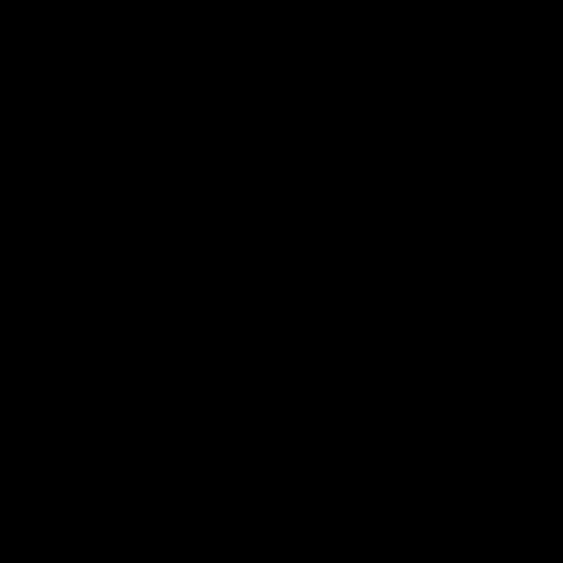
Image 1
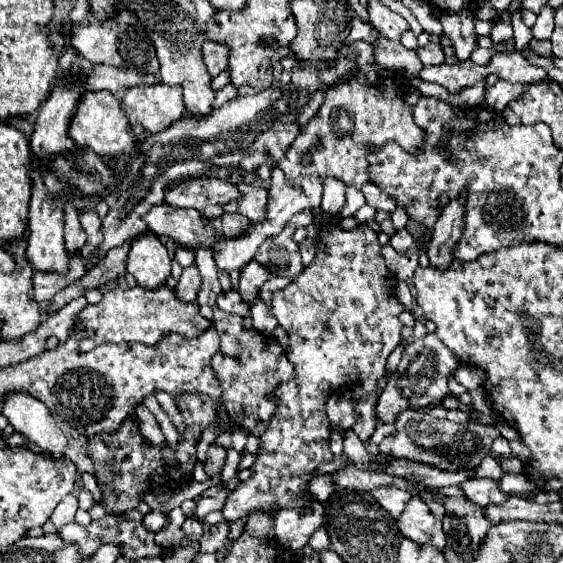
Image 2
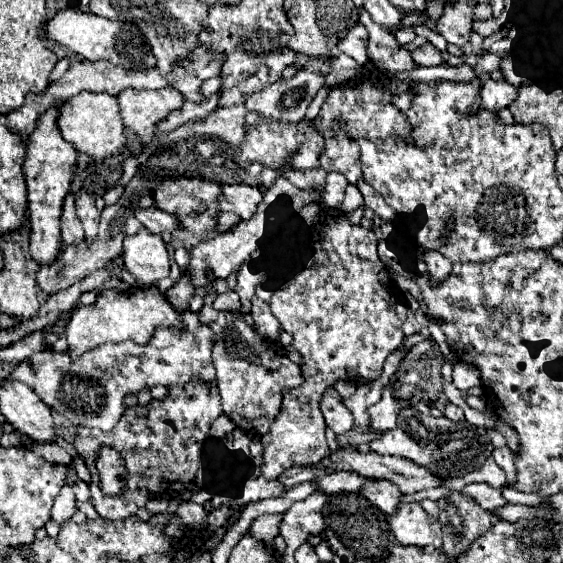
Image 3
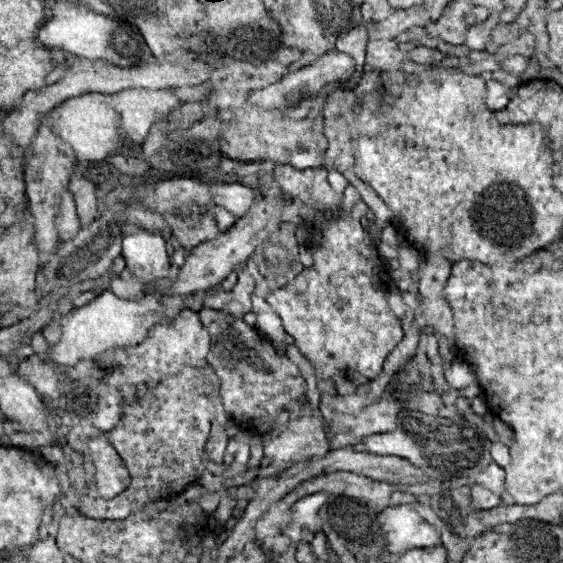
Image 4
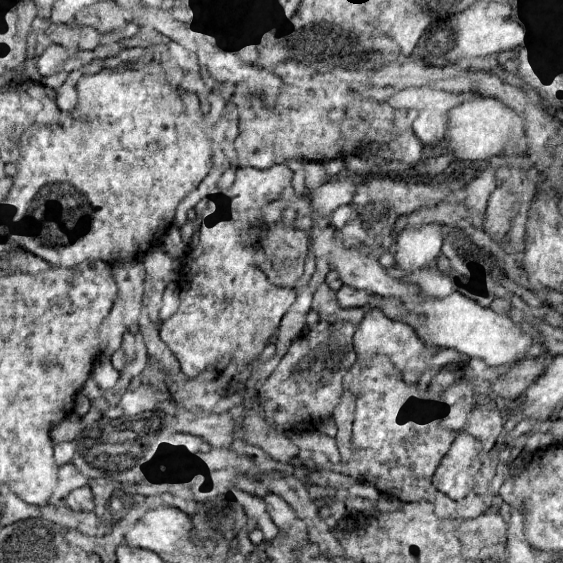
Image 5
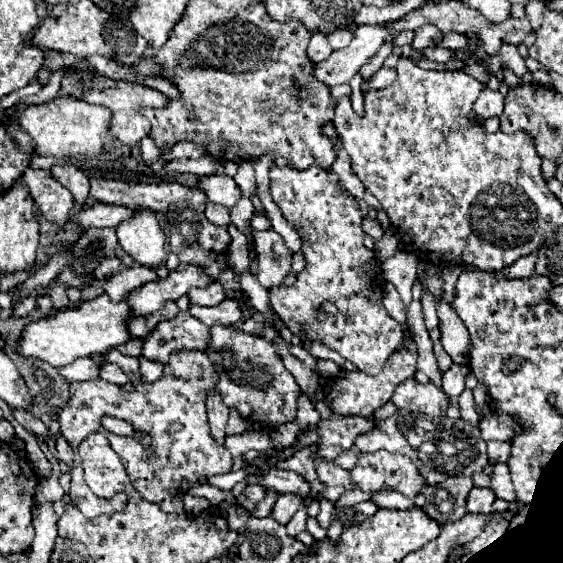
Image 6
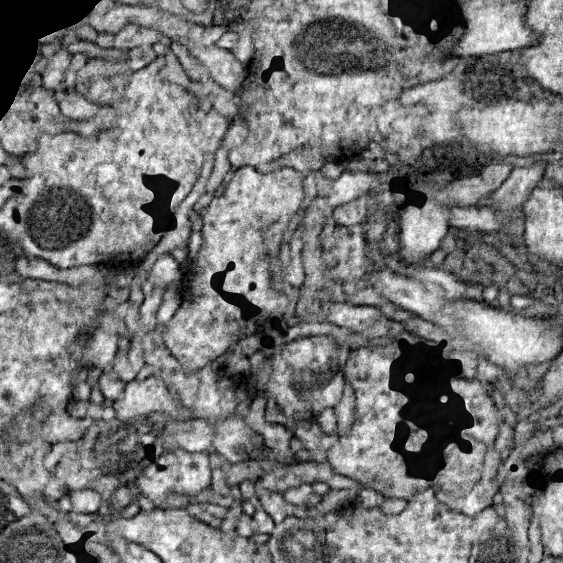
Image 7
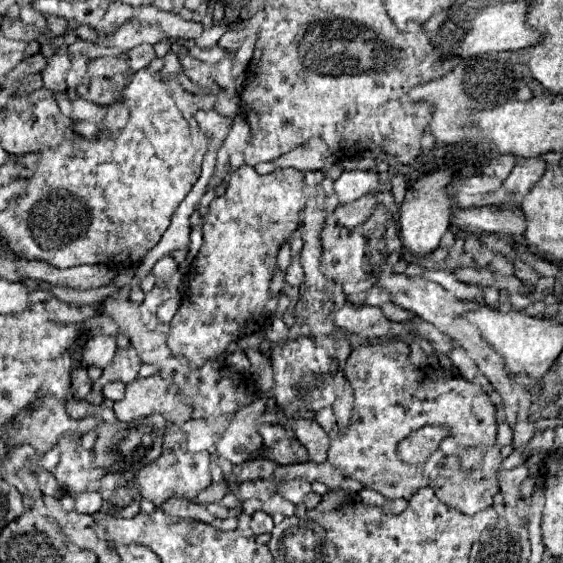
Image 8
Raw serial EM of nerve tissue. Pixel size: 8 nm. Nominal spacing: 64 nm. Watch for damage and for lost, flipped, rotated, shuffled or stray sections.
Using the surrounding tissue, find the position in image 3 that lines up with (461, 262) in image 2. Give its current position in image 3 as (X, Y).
(461, 262)

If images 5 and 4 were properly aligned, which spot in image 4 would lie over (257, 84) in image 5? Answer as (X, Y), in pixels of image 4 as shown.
(305, 84)

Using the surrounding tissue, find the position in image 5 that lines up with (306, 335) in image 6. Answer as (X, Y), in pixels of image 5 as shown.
(256, 335)

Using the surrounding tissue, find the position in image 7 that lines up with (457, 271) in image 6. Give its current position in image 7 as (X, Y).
(105, 271)

